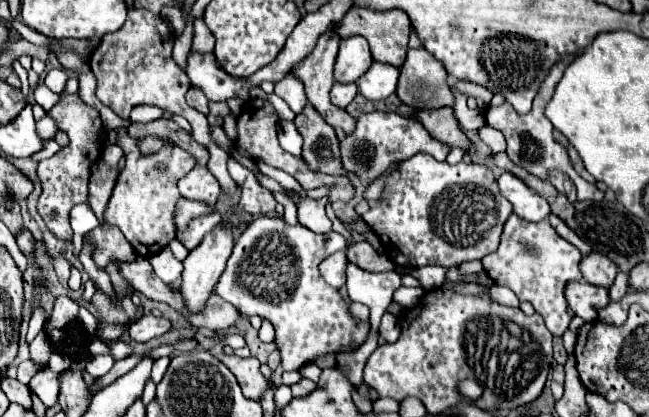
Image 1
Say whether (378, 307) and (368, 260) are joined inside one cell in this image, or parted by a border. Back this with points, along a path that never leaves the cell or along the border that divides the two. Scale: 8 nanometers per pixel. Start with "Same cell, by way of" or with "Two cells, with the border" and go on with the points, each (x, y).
Two cells, with the border (347, 261), (352, 261), (357, 267), (362, 268), (362, 270), (373, 273), (392, 272), (399, 270)

